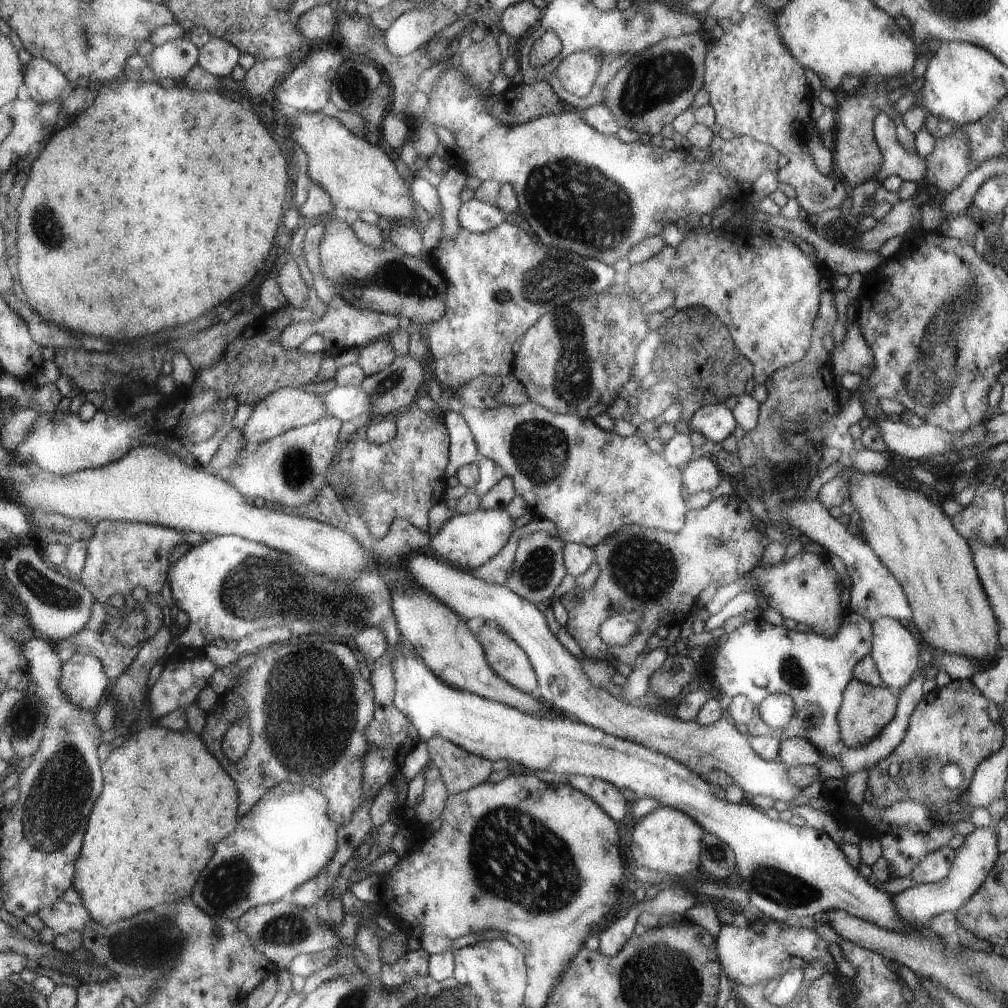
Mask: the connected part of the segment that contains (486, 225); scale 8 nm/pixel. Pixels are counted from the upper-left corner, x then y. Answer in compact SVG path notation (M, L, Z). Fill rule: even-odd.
M471 198L462 204L458 220L462 228L473 233L484 233L504 221L505 213L494 204Z

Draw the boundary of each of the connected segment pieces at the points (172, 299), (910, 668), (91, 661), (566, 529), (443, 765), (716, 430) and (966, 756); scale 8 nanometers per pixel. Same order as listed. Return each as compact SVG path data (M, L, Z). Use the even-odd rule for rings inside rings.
M147 74L121 75L111 82L103 82L95 104L77 116L77 120L53 134L29 170L29 180L17 209L16 248L18 250L18 280L28 297L29 304L45 316L71 332L81 332L109 340L135 340L141 336L157 334L159 330L187 324L221 302L229 300L243 286L247 286L263 262L267 260L279 224L283 220L283 204L289 186L289 162L283 158L279 144L263 126L261 118L243 108L241 102L217 92L203 92L191 88L163 88L158 80ZM157 134L189 134L189 136L153 136Z
M878 618L870 624L872 635L868 655L875 664L882 686L893 693L898 693L911 682L911 678L920 670L922 664L919 658L919 642L892 618Z
M75 652L65 661L61 684L73 704L92 711L96 711L101 698L112 687L103 662L97 656L83 652Z
M525 401L523 404L513 404L513 406L495 406L495 408L487 408L487 410L479 410L479 408L457 406L454 409L459 414L465 416L467 428L471 432L473 442L478 452L479 458L487 458L491 460L495 466L499 466L503 470L504 476L509 476L515 488L515 496L523 498L528 511L533 511L536 515L551 520L555 524L555 528L559 532L559 537L565 543L579 543L589 546L592 549L595 544L599 544L607 536L611 536L613 532L617 532L619 528L629 524L637 524L649 529L661 529L669 532L677 532L681 528L681 524L685 520L685 514L688 511L685 495L681 488L680 469L669 466L660 453L652 452L646 444L646 437L638 432L632 435L622 437L610 430L603 430L597 427L591 420L578 417L577 415L566 415L549 412L546 408L540 407L538 404Z
M434 736L427 742L432 756L431 765L441 769L443 782L450 794L457 794L481 784L493 771L486 758L475 756L445 737Z
M713 403L695 410L682 428L701 434L708 444L713 444L720 443L727 435L732 434L735 426L731 410L723 403Z
M970 678L950 680L943 688L932 689L927 694L923 694L911 712L899 744L883 760L867 771L866 789L871 793L873 805L891 806L897 800L913 798L913 800L923 800L923 804L933 802L933 806L937 806L961 795L967 788L977 765L995 754L1004 742L1004 728L999 721L992 722L987 715L987 702L988 700L975 688ZM947 764L953 764L960 769L961 781L954 790L947 789L945 792L946 786L939 784L939 772Z

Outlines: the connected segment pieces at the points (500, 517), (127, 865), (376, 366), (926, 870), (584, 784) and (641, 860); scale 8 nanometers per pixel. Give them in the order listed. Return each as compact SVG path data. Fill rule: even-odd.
M503 508L497 510L475 510L467 514L455 514L443 524L437 534L431 536L426 552L447 564L453 564L461 569L481 567L487 560L493 558L507 543L509 536L515 531L513 520Z
M152 722L147 728L137 730L137 736L115 748L105 760L103 774L107 784L91 812L74 888L81 894L82 905L89 910L92 920L107 927L141 910L191 896L195 882L215 854L217 842L237 828L237 784L221 762L215 760L205 742L202 735L189 729L177 732Z
M388 337L369 343L361 350L358 357L358 363L367 377L390 367L395 360L397 360L397 355Z
M937 848L923 856L921 862L917 864L917 868L911 872L911 878L916 885L923 883L934 883L938 880L943 880L952 865L953 854L955 854L952 848Z
M577 774L567 775L567 782L583 796L589 796L594 801L593 804L597 804L611 820L619 822L629 810L630 802L623 798L617 788L613 788L607 782Z
M659 805L635 823L629 834L629 856L638 868L656 870L666 877L688 875L700 866L700 848L703 828L687 814Z

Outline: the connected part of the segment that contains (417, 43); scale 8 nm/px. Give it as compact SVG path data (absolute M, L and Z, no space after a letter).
M423 6L407 11L384 31L386 46L395 56L407 57L459 20L447 6Z

